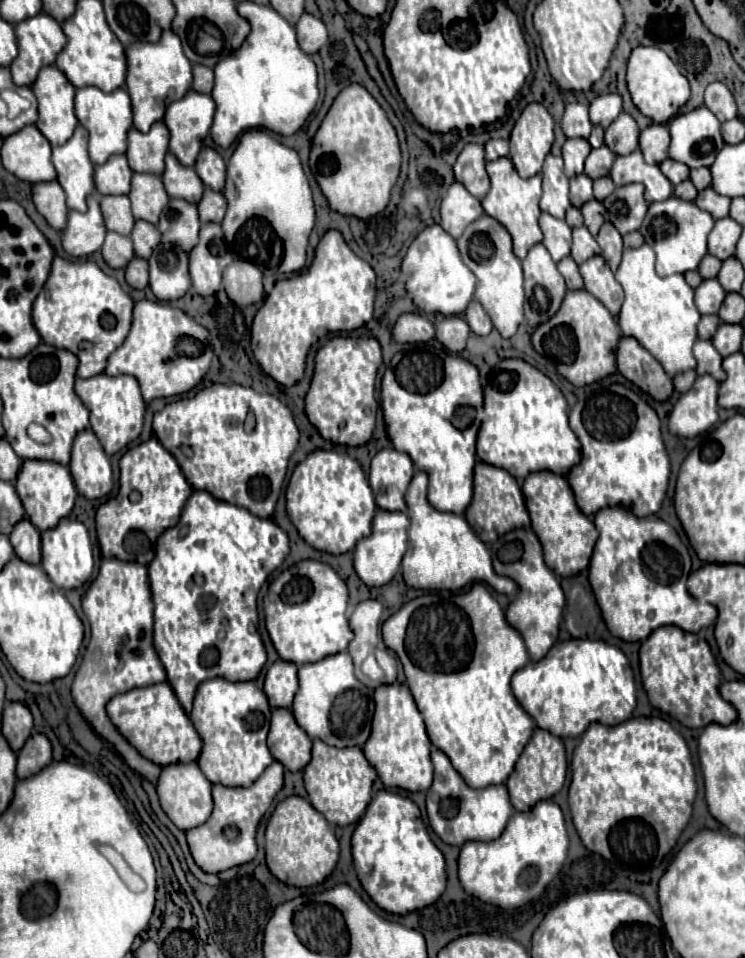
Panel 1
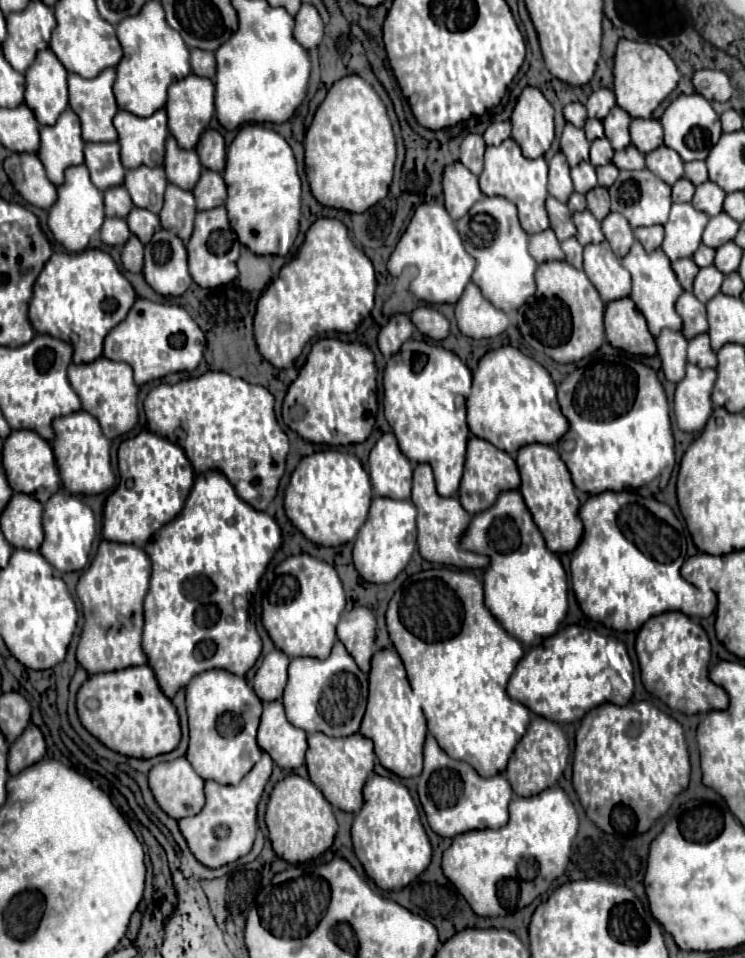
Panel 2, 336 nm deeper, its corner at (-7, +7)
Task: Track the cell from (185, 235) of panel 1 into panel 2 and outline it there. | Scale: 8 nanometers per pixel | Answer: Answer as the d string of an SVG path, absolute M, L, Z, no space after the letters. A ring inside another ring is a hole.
M168 185L164 195L164 207L158 215L162 229L178 235L186 243L194 229L194 215L196 215L194 195L176 185Z

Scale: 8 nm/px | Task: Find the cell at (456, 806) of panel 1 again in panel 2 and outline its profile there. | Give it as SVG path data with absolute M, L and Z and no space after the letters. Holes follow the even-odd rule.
M426 735L424 771L418 775L418 799L422 803L422 809L426 813L426 819L428 819L428 825L432 827L432 831L440 837L452 839L452 837L466 833L466 831L472 831L472 829L500 829L500 827L504 827L504 823L508 823L508 803L512 799L512 787L510 787L508 779L504 779L504 775L494 775L494 777L484 779L468 763L450 759L440 749L436 739L432 735Z

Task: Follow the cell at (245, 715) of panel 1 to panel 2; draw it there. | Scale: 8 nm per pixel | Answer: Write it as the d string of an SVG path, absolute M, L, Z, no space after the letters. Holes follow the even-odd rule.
M204 671L186 687L186 711L190 743L186 759L202 779L214 779L220 785L236 785L260 761L262 751L256 745L256 729L262 715L262 703L244 677L228 671Z

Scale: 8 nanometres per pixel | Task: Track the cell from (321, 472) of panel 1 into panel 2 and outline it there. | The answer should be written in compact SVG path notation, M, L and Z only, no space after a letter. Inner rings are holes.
M320 451L304 457L286 487L286 517L312 543L340 547L352 541L366 521L372 499L372 485L366 469L356 455L342 451Z

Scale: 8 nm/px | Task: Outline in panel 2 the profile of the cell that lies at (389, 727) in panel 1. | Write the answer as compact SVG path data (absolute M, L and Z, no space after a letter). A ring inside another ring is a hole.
M394 647L380 649L372 655L372 667L368 673L368 705L360 733L374 741L374 751L382 767L404 779L420 775L426 719L418 705L410 705L410 683Z

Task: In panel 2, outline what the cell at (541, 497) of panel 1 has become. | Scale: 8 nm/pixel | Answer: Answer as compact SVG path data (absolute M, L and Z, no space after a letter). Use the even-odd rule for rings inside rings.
M532 443L524 445L518 451L516 457L518 471L520 471L520 493L526 501L526 507L540 529L540 533L546 539L546 545L554 553L566 553L572 551L582 537L582 521L578 519L578 507L580 501L574 493L574 485L568 473L566 463L560 459L558 451L552 445L542 445L542 443Z

